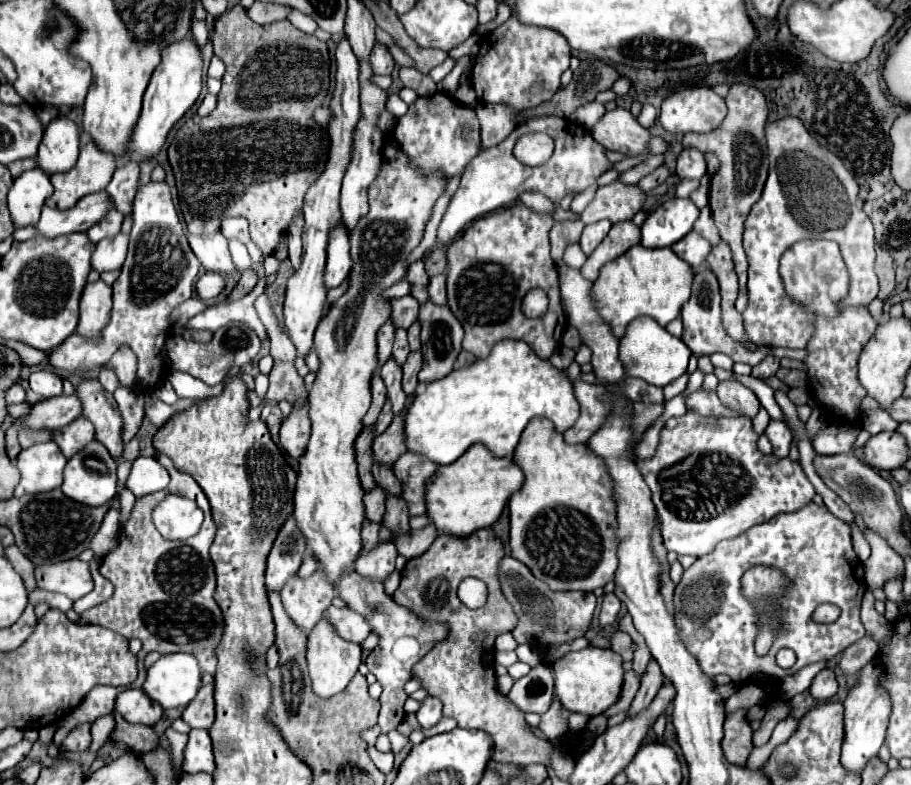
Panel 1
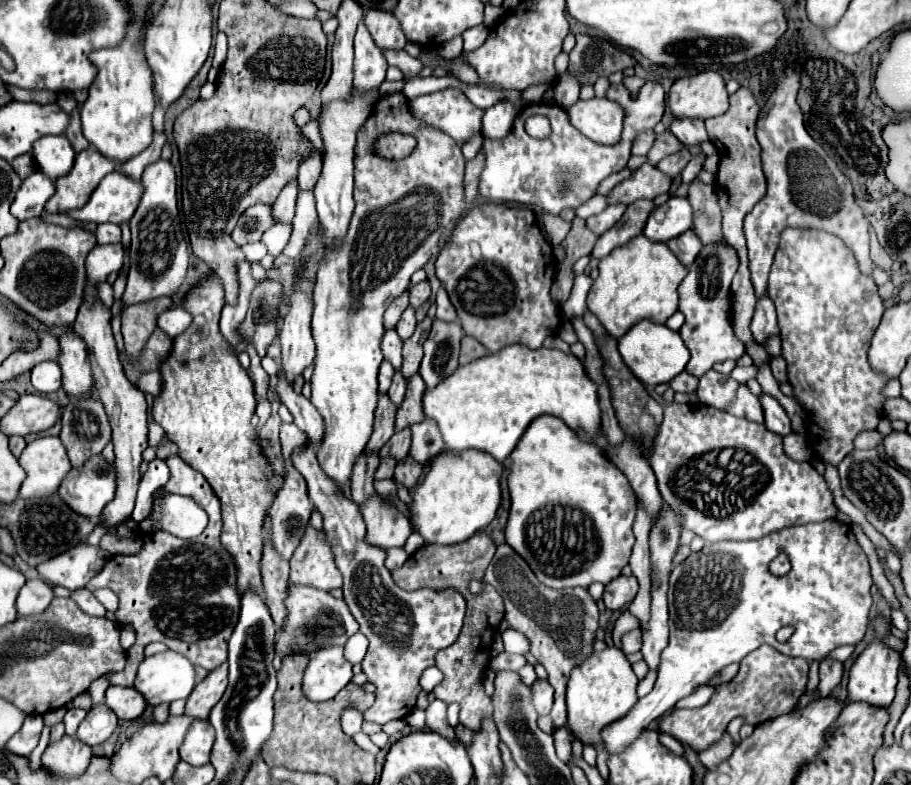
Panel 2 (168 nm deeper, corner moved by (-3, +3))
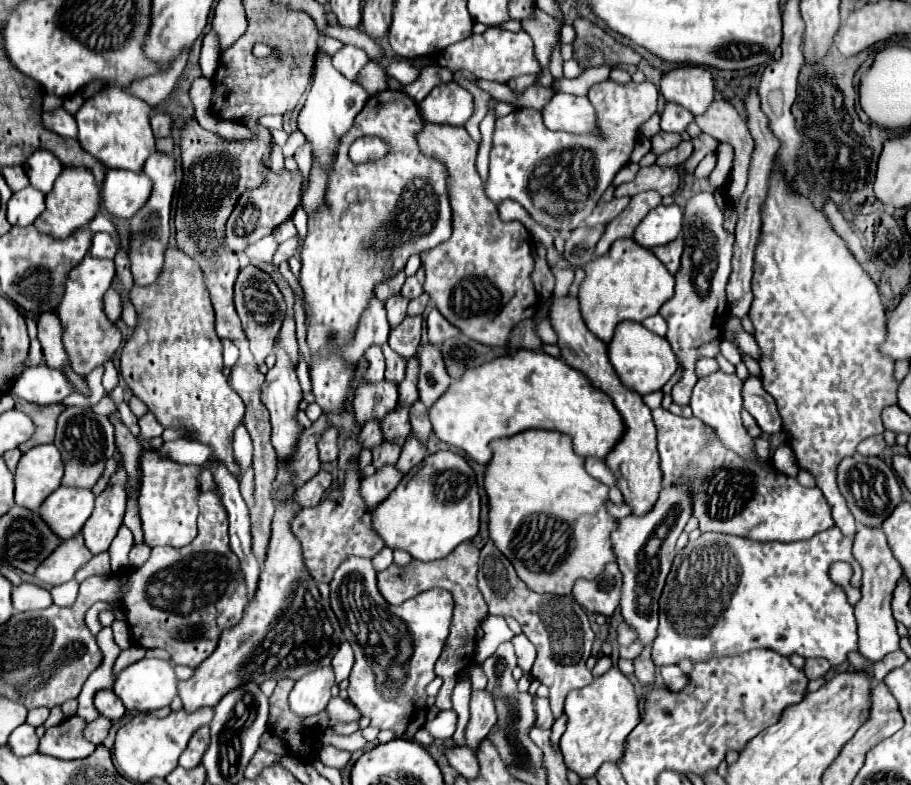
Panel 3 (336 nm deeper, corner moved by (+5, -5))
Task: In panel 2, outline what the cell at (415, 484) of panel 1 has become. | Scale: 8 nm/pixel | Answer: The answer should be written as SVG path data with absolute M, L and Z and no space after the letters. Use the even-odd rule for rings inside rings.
M422 420L412 428L412 448L410 454L420 464L428 464L434 456L438 456L444 450L444 440L440 436L440 430L436 428L436 422Z

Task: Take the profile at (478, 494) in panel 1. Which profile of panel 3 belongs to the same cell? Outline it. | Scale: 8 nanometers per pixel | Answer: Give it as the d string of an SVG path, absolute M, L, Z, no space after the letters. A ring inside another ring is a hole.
M454 452L430 454L422 460L420 466L412 468L410 474L406 474L400 480L400 484L388 496L388 500L384 500L384 504L380 504L380 508L376 508L376 512L372 512L372 522L374 522L376 532L384 538L388 548L392 548L392 550L402 548L402 550L410 552L412 558L422 560L422 562L444 558L458 544L472 540L478 534L480 494L478 494L478 484L476 484L476 472L460 454L454 454Z

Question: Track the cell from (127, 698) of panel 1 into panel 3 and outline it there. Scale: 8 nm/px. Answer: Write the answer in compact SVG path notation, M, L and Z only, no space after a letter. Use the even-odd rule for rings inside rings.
M100 690L94 696L94 706L98 708L98 712L102 716L106 716L108 720L120 720L126 714L126 708L122 704L122 700L112 692L112 690Z

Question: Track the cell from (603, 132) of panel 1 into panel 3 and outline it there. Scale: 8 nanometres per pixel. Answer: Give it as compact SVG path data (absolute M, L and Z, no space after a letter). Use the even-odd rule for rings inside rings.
M556 92L542 110L542 116L544 126L550 130L566 130L576 136L602 136L596 122L596 110L588 98Z

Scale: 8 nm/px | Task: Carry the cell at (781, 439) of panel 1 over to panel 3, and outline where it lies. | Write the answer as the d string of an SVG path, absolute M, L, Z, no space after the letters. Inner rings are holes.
M750 376L744 382L742 396L744 396L744 408L754 416L762 432L776 434L782 430L782 418L776 410L774 398L762 388L762 382L758 378Z

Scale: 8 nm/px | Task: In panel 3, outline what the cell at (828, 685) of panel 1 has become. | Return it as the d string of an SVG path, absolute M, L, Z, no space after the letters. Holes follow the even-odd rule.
M806 660L804 674L808 680L820 680L828 674L828 670L830 670L828 660Z

